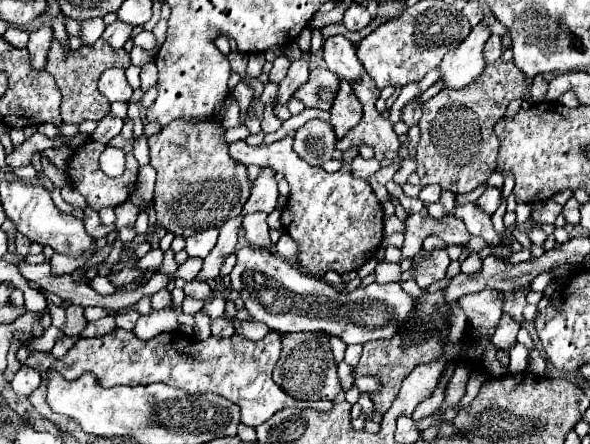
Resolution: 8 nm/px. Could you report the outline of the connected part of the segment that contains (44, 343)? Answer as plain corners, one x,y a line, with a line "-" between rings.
50,327
50,331
46,331
42,337
34,339
30,349
34,349
34,351
52,351
56,339
60,339
60,337
64,337
64,333
60,329
56,329
56,327

